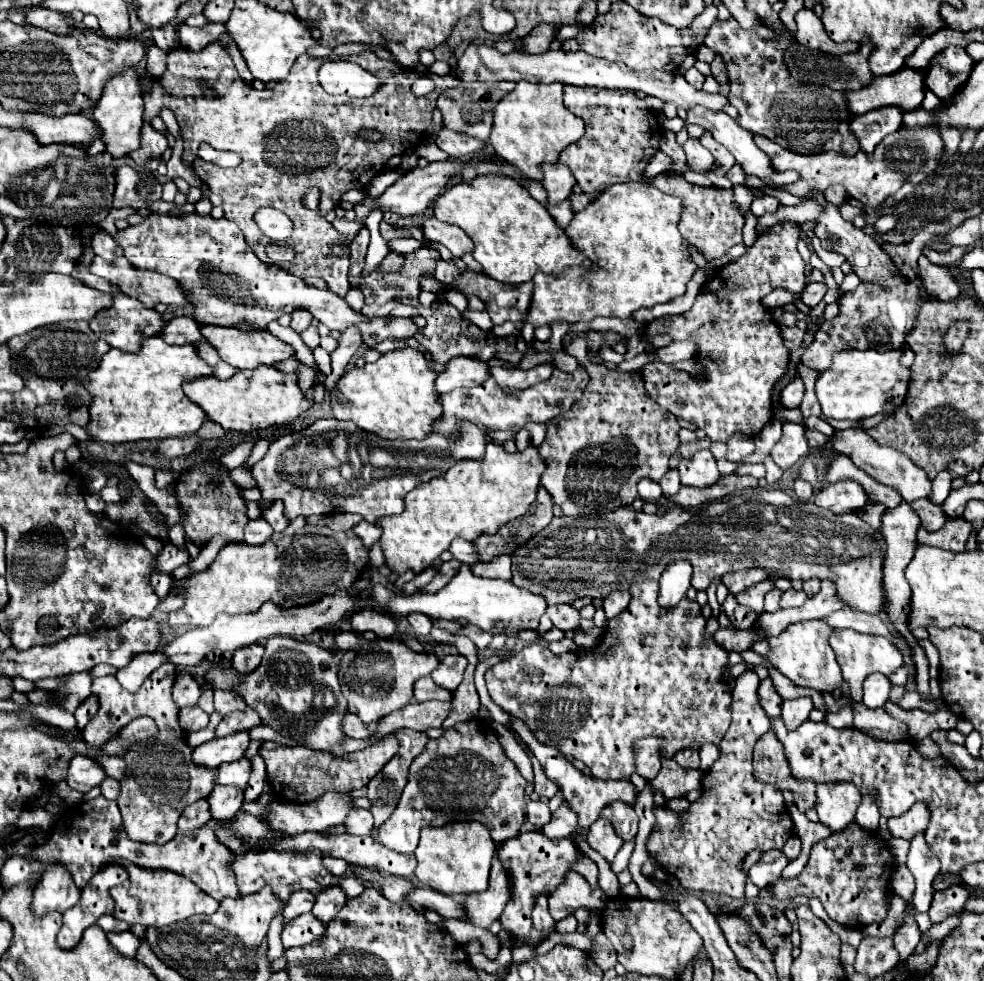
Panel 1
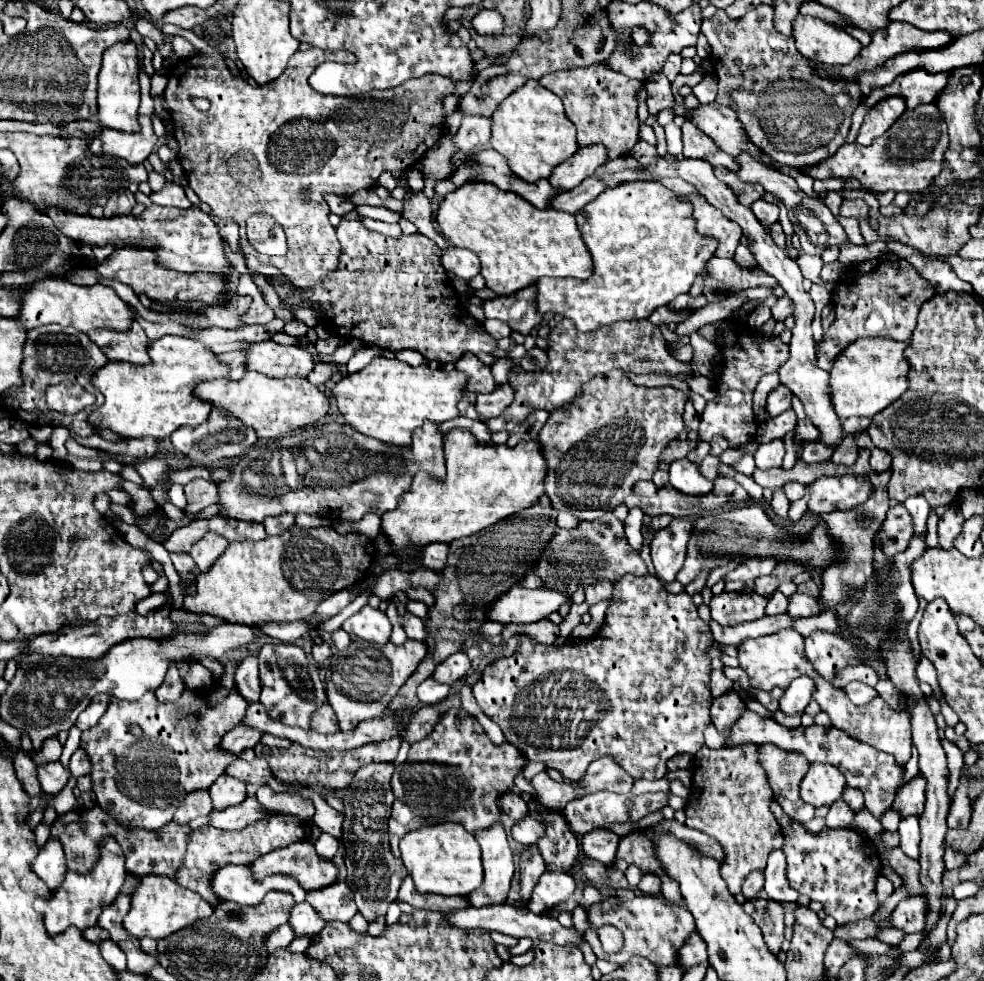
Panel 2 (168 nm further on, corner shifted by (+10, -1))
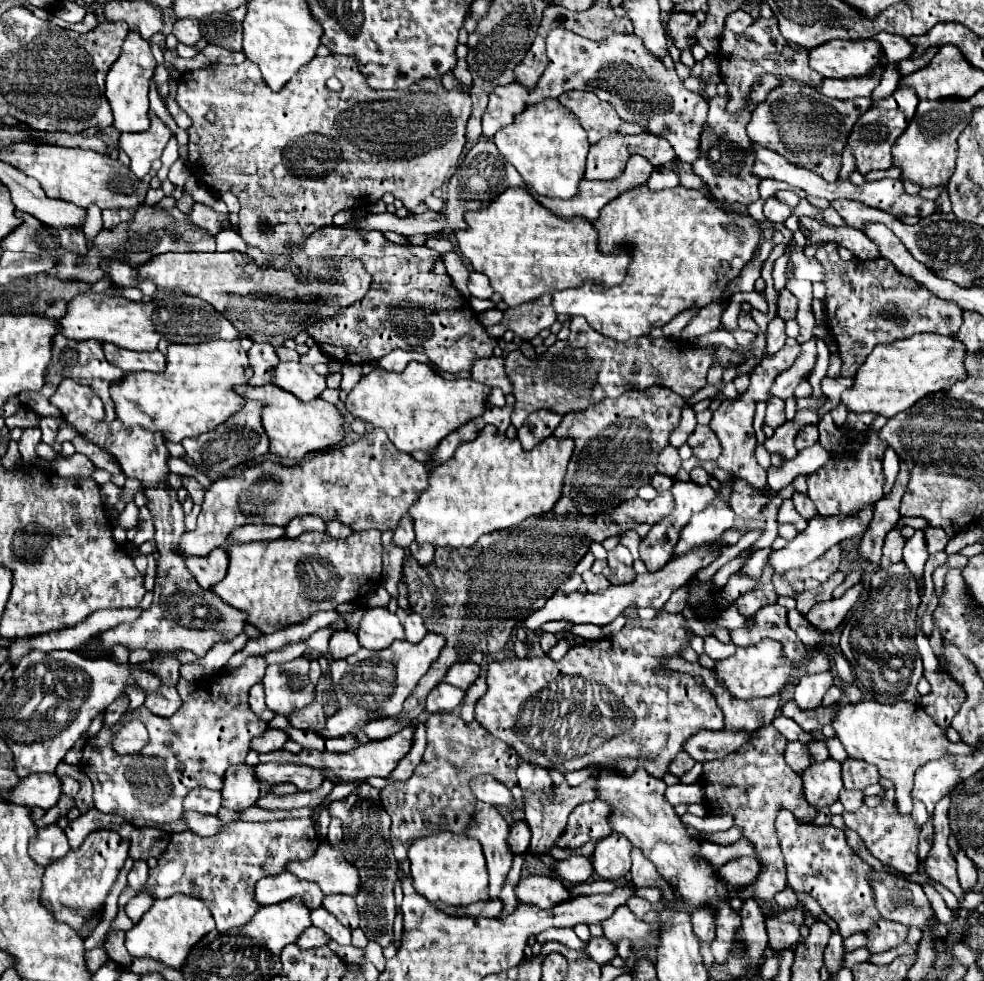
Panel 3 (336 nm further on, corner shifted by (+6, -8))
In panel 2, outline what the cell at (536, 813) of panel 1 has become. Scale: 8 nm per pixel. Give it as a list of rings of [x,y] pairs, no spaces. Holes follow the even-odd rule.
[[[514,790],[502,794],[502,798],[500,798],[500,808],[502,808],[502,812],[504,812],[506,816],[510,816],[514,822],[524,820],[524,818],[528,816],[528,804],[526,804],[526,800],[524,800],[518,792],[514,792]]]

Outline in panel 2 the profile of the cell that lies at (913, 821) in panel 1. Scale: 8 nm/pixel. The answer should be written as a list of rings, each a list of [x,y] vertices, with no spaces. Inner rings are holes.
[[[918,774],[898,790],[898,796],[894,798],[892,806],[902,812],[902,818],[910,814],[920,816],[926,802],[924,792],[926,792],[926,780],[922,780],[922,774]]]

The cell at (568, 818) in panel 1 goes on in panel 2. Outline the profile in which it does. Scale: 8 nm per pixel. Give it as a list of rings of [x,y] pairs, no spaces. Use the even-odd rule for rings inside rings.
[[[526,816],[522,822],[516,822],[512,826],[512,838],[524,846],[534,846],[542,836],[544,836],[544,826],[532,816]]]

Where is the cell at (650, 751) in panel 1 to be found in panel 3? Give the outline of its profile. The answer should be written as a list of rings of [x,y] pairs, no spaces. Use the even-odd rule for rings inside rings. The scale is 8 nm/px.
[[[590,775],[584,783],[580,783],[578,787],[570,787],[566,781],[556,785],[556,797],[550,799],[546,795],[530,795],[526,793],[526,821],[530,823],[532,829],[532,843],[530,843],[530,855],[532,857],[540,857],[540,855],[548,855],[548,851],[556,845],[556,841],[560,839],[564,827],[566,827],[566,819],[572,813],[572,809],[584,801],[594,801],[596,799],[596,775]]]

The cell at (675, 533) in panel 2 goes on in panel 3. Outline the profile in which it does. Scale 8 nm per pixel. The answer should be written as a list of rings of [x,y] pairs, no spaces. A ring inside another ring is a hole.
[[[724,483],[718,497],[700,513],[696,513],[690,523],[682,529],[680,539],[674,547],[674,555],[684,555],[694,551],[714,539],[718,539],[726,529],[734,527],[734,513],[728,509],[728,485]]]

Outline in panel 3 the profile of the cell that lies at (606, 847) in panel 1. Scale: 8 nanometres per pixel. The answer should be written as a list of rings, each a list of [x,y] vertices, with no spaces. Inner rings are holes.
[[[618,833],[600,839],[594,851],[594,871],[608,881],[622,879],[630,871],[630,849],[632,843]]]

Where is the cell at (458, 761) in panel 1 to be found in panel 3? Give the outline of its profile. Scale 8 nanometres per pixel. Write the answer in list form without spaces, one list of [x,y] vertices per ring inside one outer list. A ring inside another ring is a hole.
[[[434,713],[428,717],[426,727],[428,745],[414,775],[380,791],[382,805],[392,817],[390,843],[398,861],[406,859],[406,851],[414,839],[432,835],[432,831],[468,831],[476,811],[476,797],[470,789],[472,777],[492,775],[510,789],[516,785],[518,753],[508,743],[494,739],[480,723],[466,723],[456,713]]]

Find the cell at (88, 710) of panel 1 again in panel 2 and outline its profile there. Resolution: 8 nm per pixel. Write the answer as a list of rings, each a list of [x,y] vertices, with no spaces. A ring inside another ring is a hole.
[[[98,694],[98,696],[90,702],[90,706],[78,716],[76,726],[78,726],[80,730],[88,730],[88,728],[92,728],[94,724],[98,724],[98,720],[102,718],[102,714],[104,714],[106,706],[110,704],[110,700],[112,700],[110,694]]]

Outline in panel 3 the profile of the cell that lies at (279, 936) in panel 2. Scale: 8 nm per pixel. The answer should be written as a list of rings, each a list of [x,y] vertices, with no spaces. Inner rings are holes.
[[[308,927],[300,939],[296,939],[296,945],[302,949],[310,949],[310,947],[318,947],[318,945],[326,945],[330,941],[328,935],[324,935],[320,929],[316,927]]]

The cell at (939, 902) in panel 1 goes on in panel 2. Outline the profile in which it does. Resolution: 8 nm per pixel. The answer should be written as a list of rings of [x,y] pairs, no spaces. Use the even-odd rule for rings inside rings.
[[[912,896],[912,898],[902,900],[890,914],[892,928],[902,930],[906,934],[920,932],[924,922],[926,922],[926,898],[924,896]]]

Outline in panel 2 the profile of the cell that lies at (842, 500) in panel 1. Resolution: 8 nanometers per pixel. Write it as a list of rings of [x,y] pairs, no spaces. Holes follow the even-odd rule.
[[[822,476],[810,484],[808,510],[826,514],[834,510],[852,510],[864,504],[872,494],[868,476]]]

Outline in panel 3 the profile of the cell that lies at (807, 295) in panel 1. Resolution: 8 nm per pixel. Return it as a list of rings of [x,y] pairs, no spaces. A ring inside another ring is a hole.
[[[776,315],[770,321],[768,331],[766,331],[766,341],[768,341],[766,351],[768,351],[768,355],[774,353],[774,351],[780,351],[784,347],[784,341],[786,341],[786,331],[784,329],[786,329],[786,321],[780,315]]]

